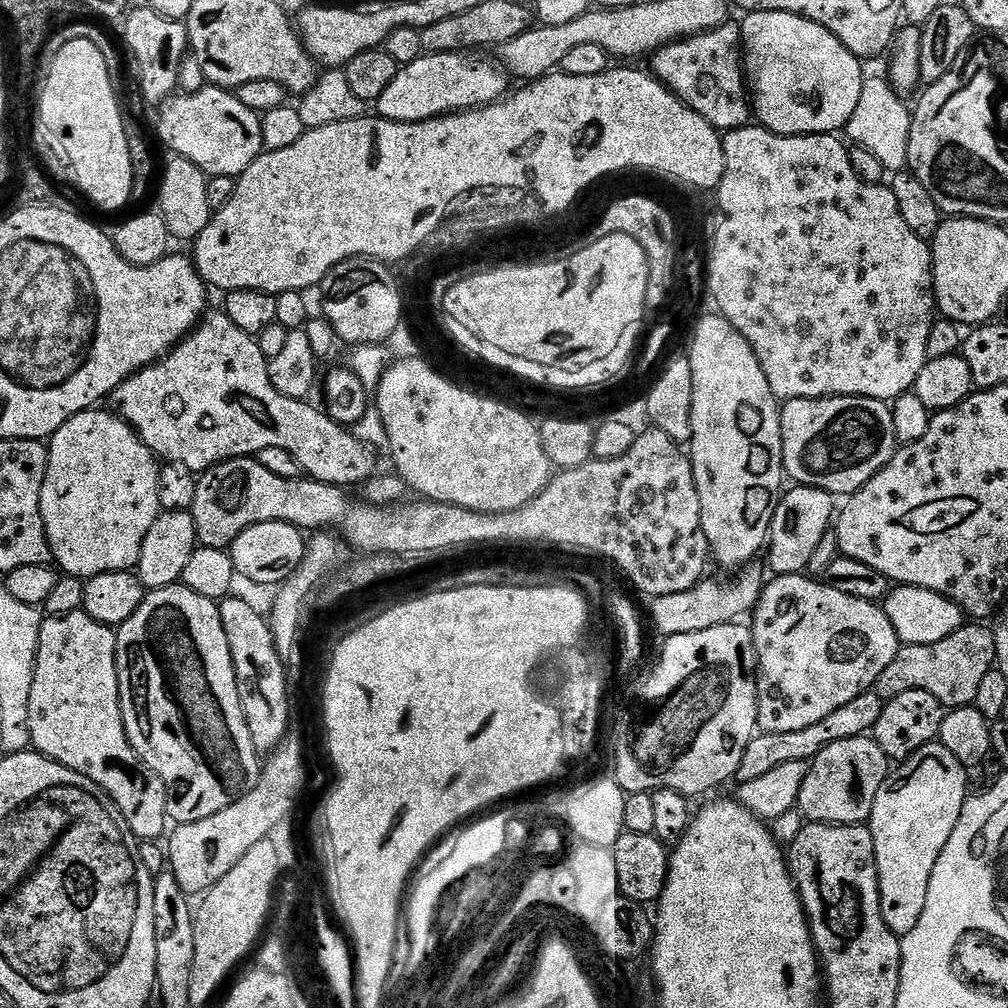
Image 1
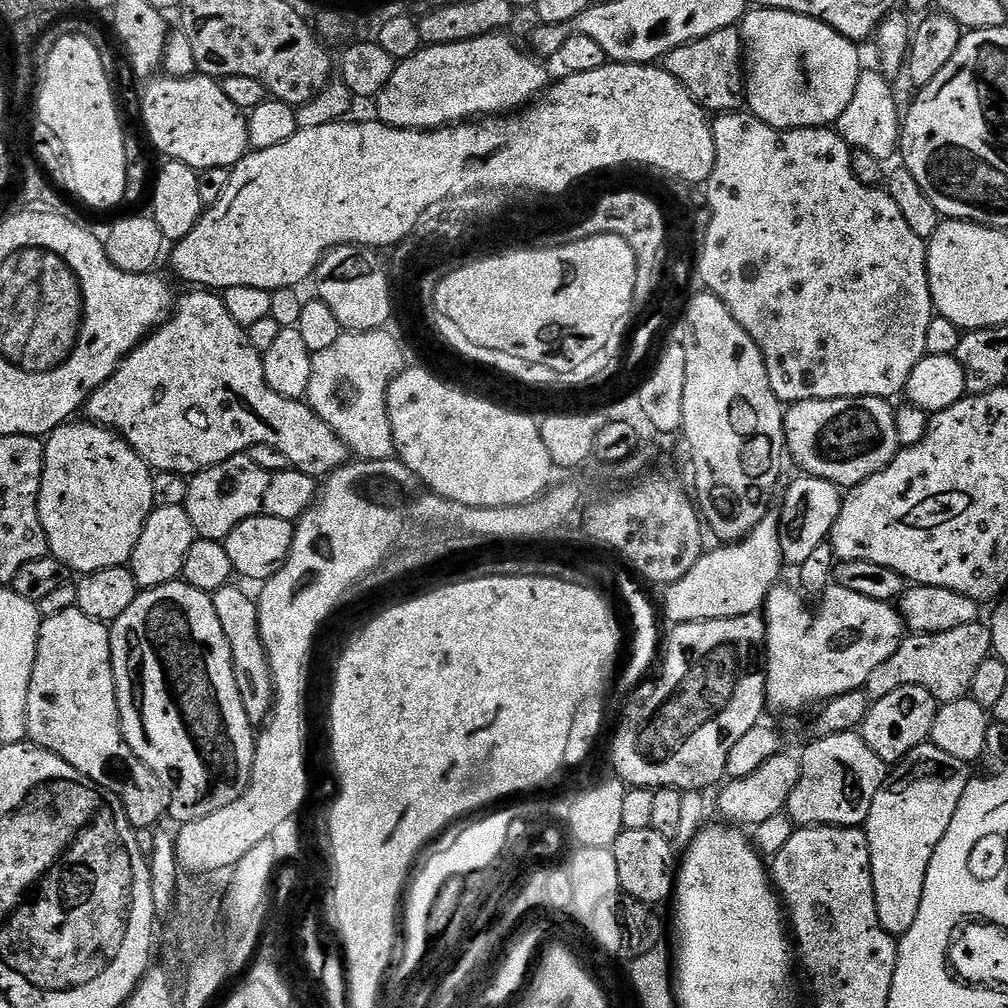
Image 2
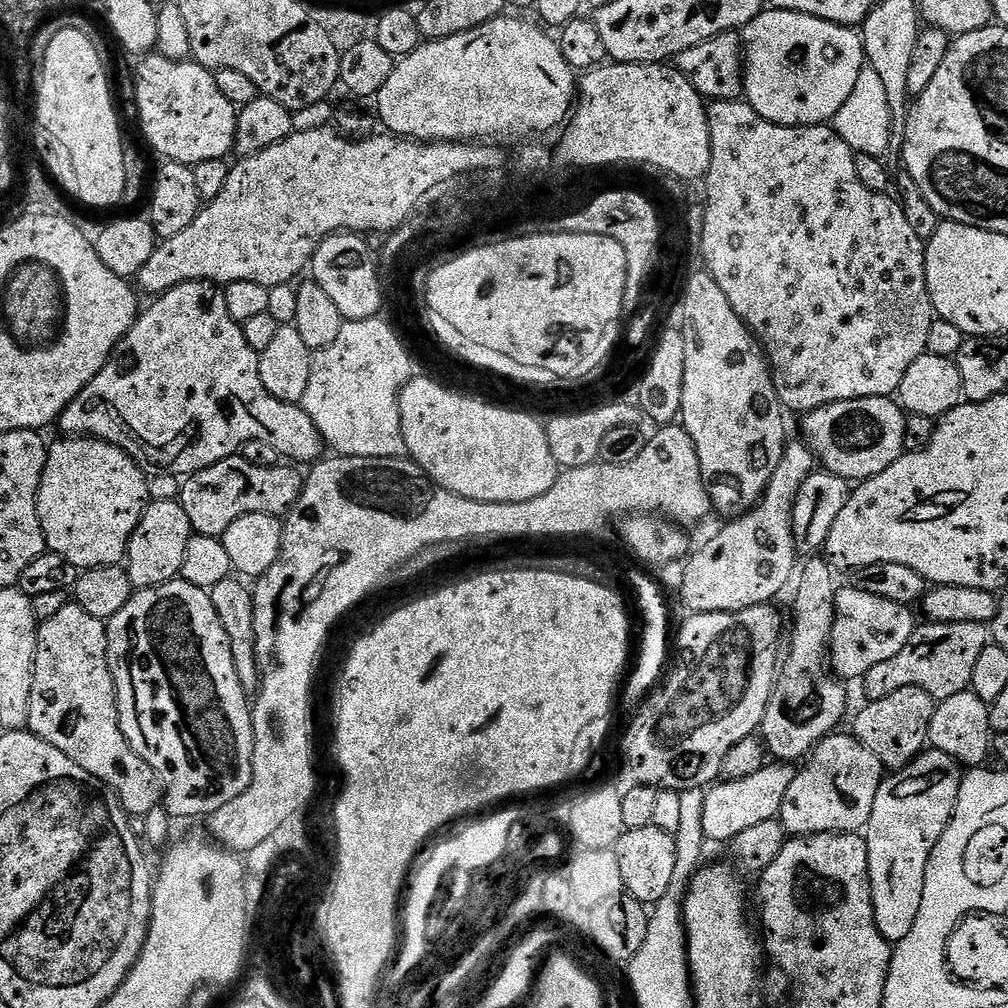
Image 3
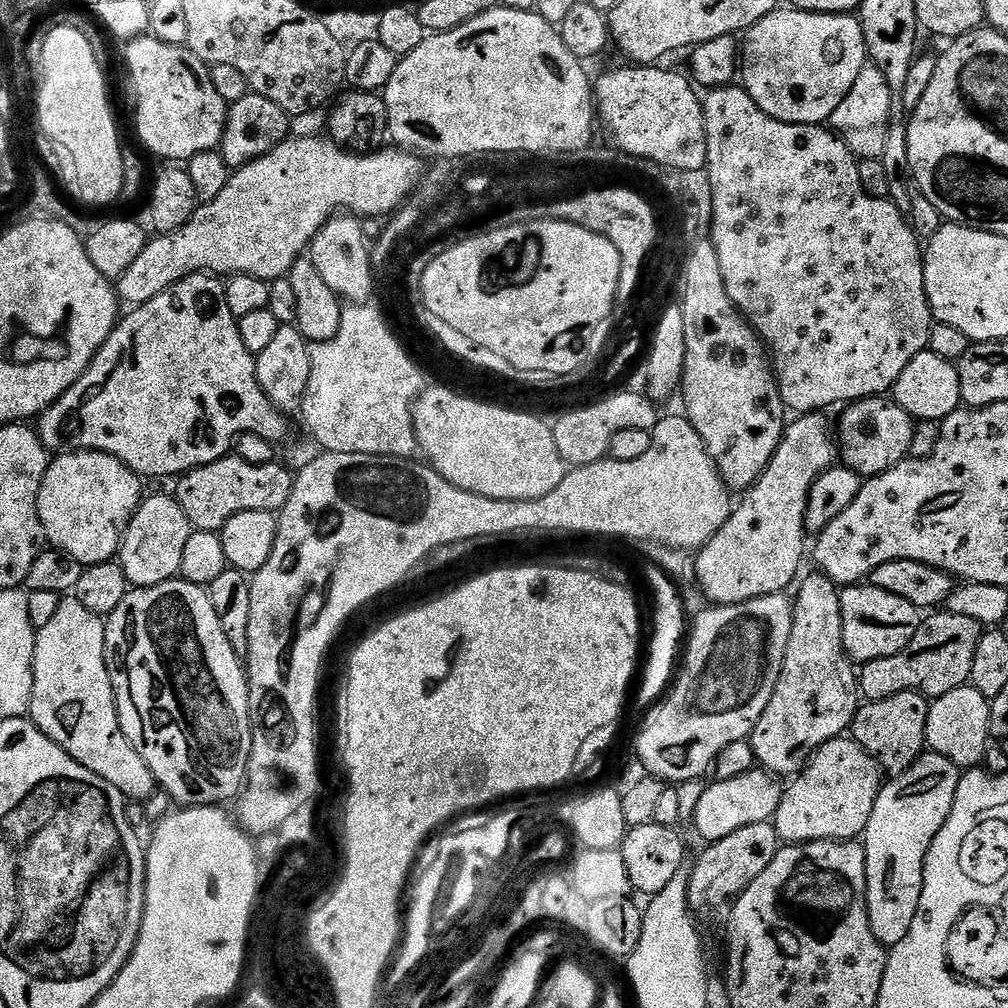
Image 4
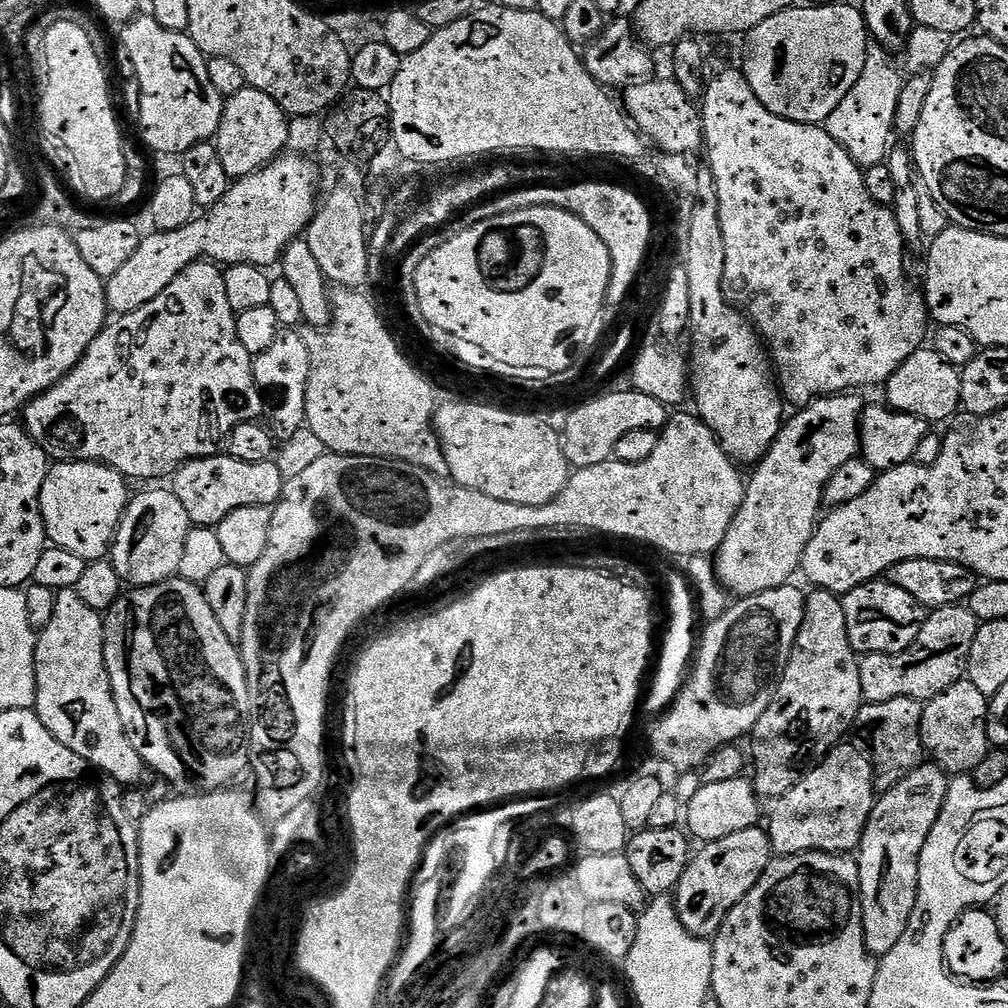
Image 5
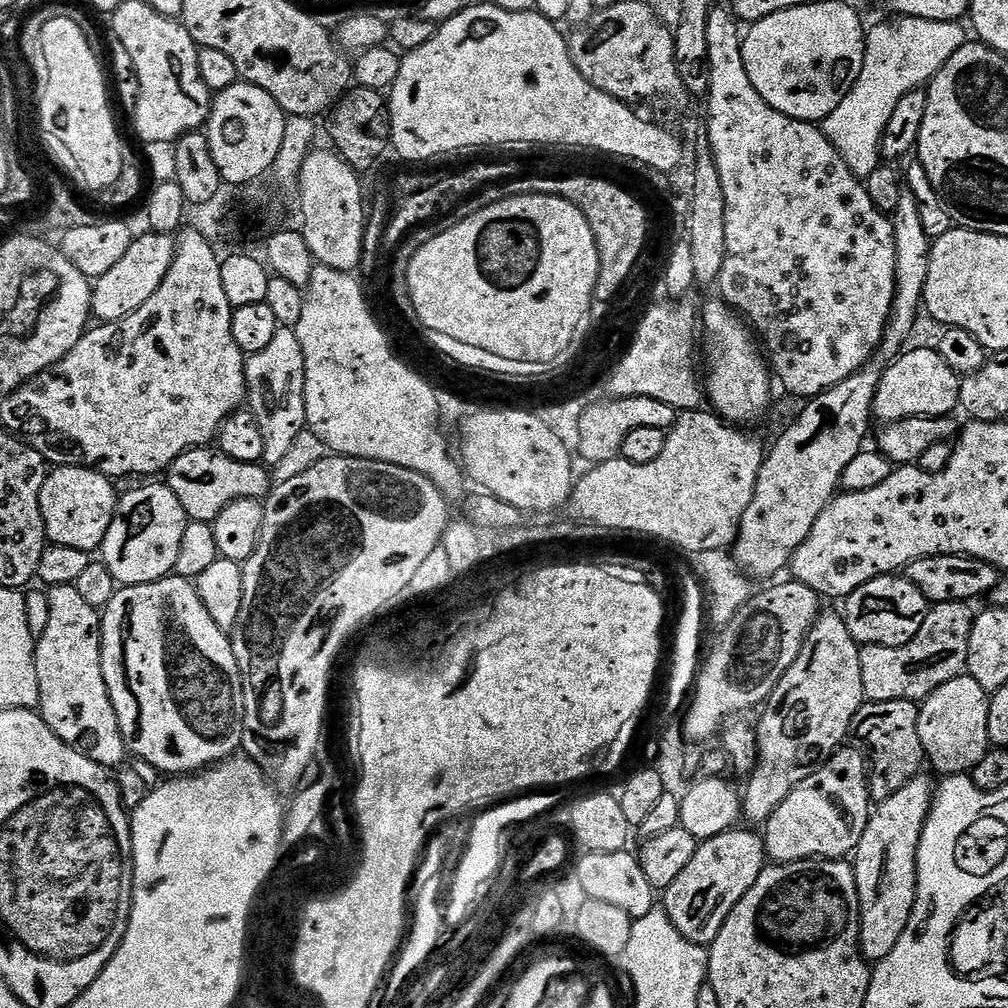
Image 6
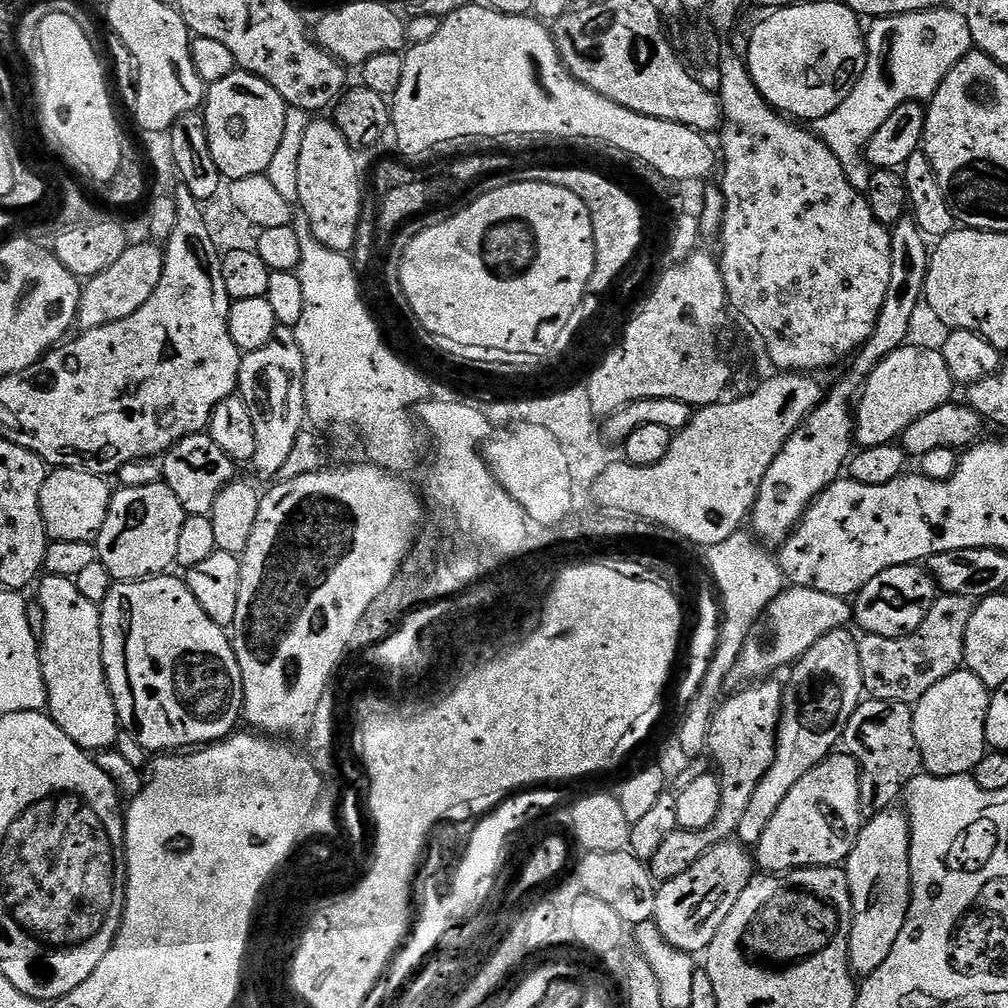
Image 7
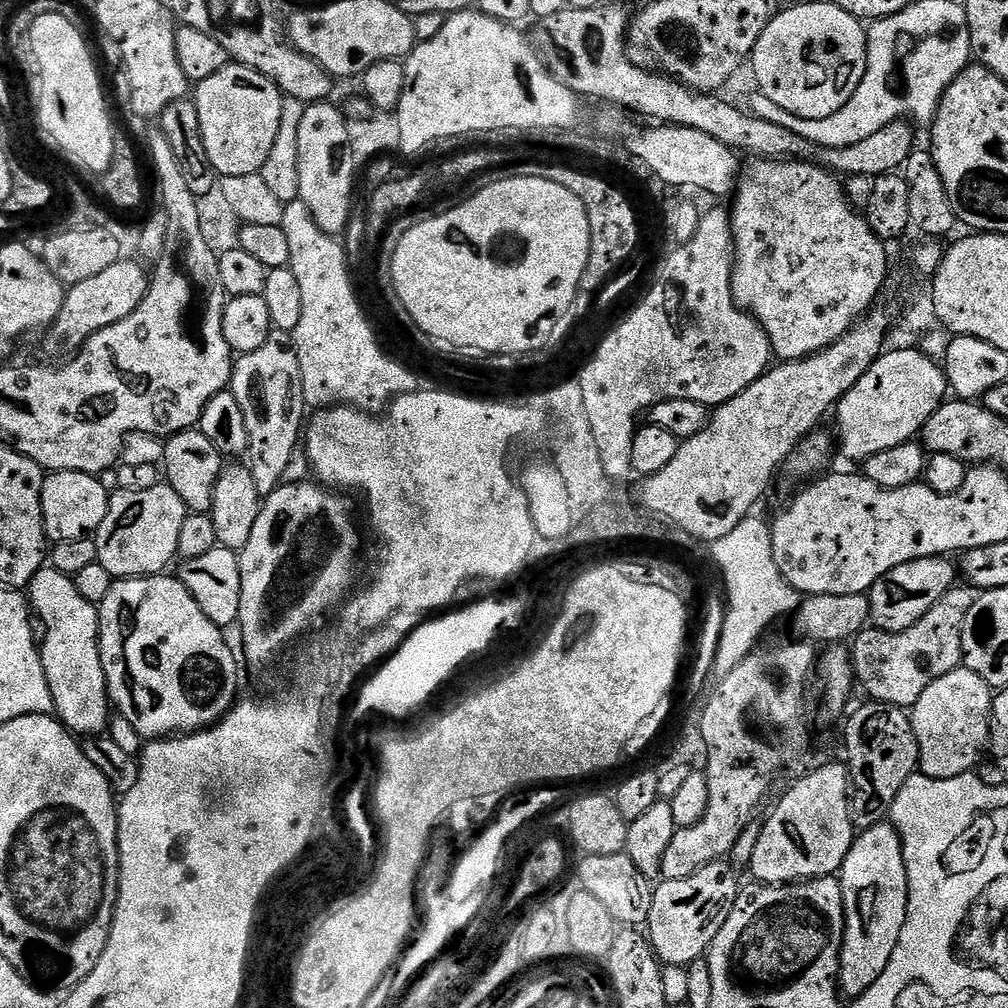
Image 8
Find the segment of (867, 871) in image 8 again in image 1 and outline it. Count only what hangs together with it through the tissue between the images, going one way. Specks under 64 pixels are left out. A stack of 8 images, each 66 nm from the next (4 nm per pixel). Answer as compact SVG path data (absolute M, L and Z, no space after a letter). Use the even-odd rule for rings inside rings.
M939 742L922 746L897 768L900 768L897 772L896 769L889 771L878 790L878 798L874 798L870 827L874 838L882 918L886 918L886 926L890 926L892 933L902 938L914 930L918 918L922 918L922 910L926 910L926 894L930 894L930 878L934 874L934 866L942 850L946 850L946 842L950 842L950 834L954 834L954 826L958 826L958 818L962 818L962 806L970 795L970 772Z

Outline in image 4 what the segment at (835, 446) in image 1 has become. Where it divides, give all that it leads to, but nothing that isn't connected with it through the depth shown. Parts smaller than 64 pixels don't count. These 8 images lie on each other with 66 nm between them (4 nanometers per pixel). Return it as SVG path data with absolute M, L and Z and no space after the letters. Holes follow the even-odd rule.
M887 395L871 396L865 400L851 401L844 410L845 412L840 416L840 424L838 420L838 456L843 467L852 468L859 472L861 477L867 478L881 476L886 470L906 459L910 450L910 438L914 438L917 421L912 419L909 412L902 410L902 406L898 406L895 399Z

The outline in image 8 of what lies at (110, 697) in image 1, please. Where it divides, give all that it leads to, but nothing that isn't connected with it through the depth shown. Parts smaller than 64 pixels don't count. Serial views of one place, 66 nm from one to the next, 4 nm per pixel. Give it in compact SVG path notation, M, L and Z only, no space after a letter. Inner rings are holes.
M51 566L40 569L26 589L30 608L42 618L46 634L39 645L46 682L54 698L55 715L77 737L102 733L109 727L110 701L108 683L100 657L100 614L97 605L82 598L71 576Z

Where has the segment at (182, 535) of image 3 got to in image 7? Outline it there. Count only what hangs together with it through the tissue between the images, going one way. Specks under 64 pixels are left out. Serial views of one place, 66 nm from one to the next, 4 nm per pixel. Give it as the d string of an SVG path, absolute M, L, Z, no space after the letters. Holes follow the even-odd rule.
M163 482L136 484L133 488L122 489L121 492L113 491L106 522L94 541L99 563L106 566L106 570L116 582L147 580L150 576L167 573L176 563L178 537L184 525L185 515L182 502L178 502L178 498L174 498L174 490L170 490Z

